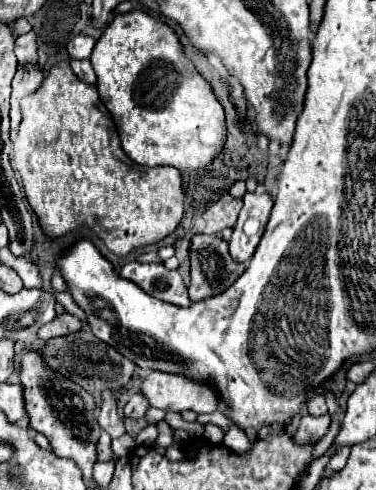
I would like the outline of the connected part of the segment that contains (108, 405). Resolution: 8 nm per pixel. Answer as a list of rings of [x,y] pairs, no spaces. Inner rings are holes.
[[[104,389],[102,391],[102,403],[100,403],[98,423],[112,437],[120,437],[126,431],[124,423],[122,423],[122,417],[118,415],[118,401],[116,401],[116,391],[114,389]]]

